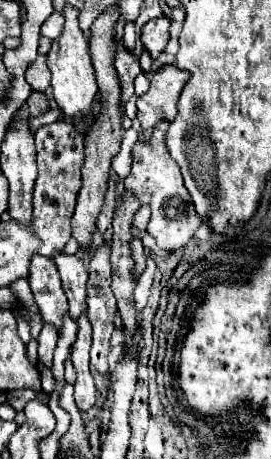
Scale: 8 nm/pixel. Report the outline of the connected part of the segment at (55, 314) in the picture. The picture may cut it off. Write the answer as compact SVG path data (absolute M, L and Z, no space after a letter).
M33 256L29 268L29 284L43 322L53 324L57 332L61 332L63 316L67 314L67 298L61 288L61 278L57 274L55 262L49 258Z

